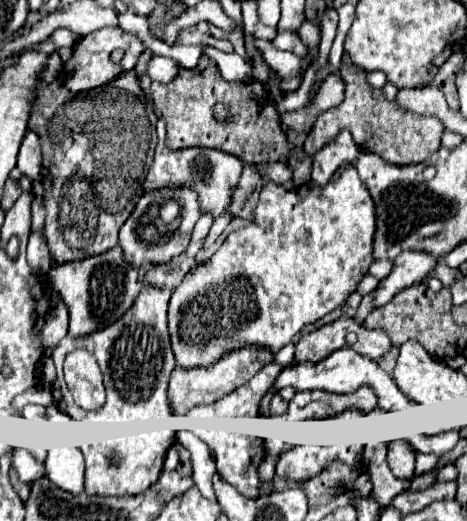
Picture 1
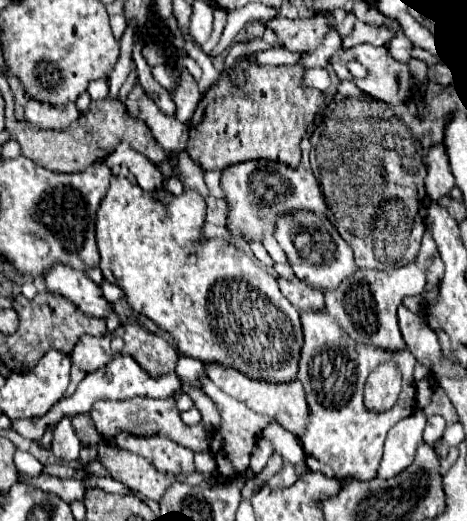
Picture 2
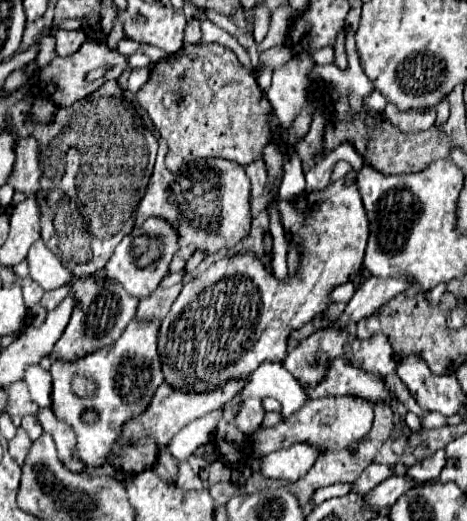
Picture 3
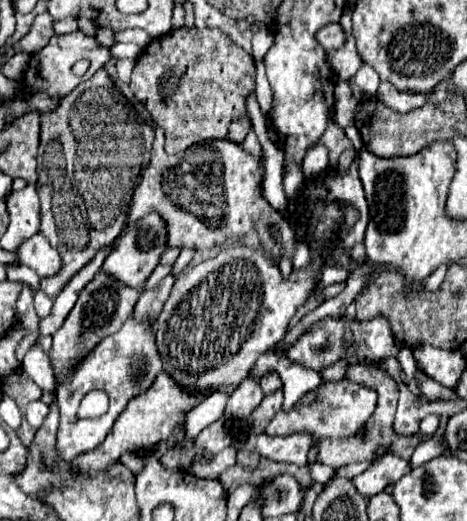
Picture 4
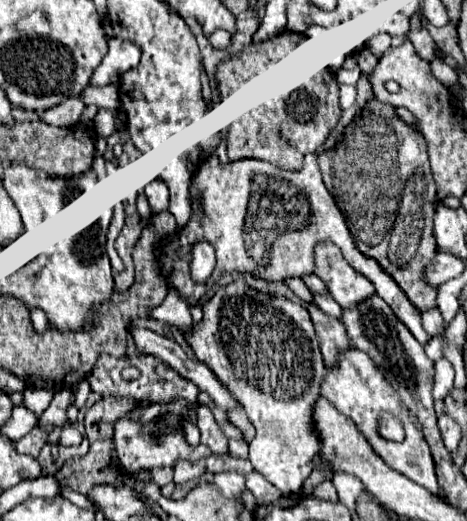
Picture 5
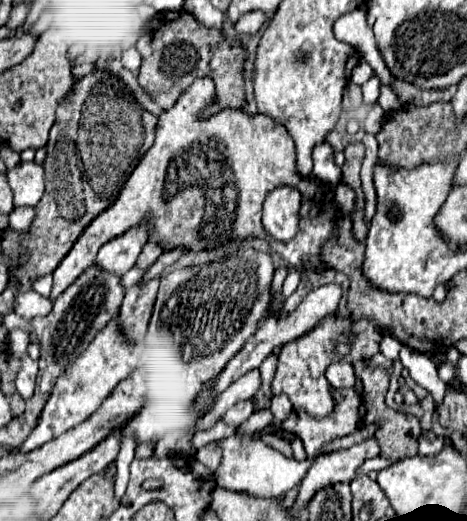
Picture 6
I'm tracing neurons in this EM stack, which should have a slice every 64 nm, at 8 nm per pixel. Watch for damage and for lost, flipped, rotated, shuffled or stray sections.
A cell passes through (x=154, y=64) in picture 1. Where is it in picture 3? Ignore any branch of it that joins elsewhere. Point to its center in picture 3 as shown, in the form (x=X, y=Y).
(x=138, y=78)

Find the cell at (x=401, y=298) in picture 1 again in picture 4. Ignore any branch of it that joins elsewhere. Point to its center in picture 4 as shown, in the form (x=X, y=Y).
(x=446, y=320)

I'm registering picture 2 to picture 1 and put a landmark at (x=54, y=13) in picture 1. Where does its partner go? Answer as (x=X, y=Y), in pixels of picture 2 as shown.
(x=412, y=27)

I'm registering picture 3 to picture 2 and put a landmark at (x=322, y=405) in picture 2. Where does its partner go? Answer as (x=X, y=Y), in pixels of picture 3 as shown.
(x=144, y=405)

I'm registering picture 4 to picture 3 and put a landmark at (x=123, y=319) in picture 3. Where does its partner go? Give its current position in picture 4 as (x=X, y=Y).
(x=127, y=306)

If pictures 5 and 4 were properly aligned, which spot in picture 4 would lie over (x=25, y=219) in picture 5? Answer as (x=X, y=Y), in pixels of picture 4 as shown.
(x=435, y=206)

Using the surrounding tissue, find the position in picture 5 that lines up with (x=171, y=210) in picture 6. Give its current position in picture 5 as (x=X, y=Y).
(x=305, y=249)

